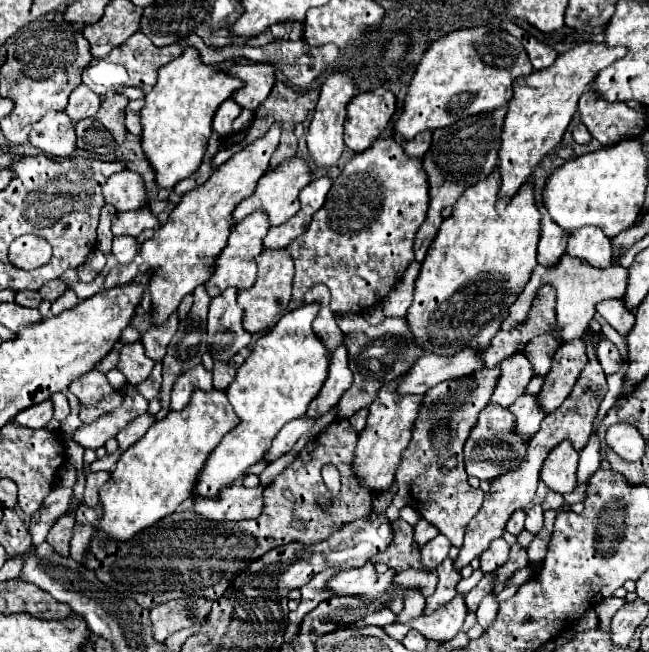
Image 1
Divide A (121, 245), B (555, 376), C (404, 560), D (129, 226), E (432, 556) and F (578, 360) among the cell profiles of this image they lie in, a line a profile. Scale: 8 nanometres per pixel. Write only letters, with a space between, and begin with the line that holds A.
A
B F
C
D
E

